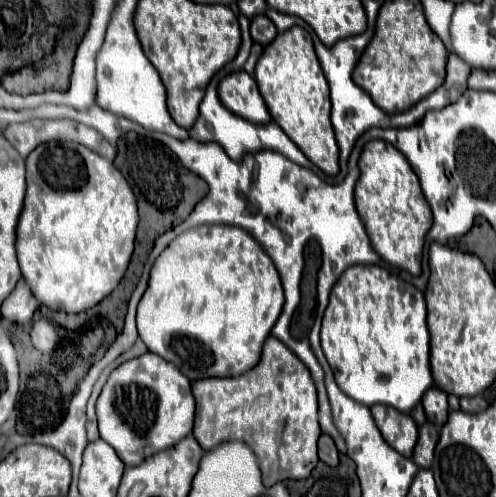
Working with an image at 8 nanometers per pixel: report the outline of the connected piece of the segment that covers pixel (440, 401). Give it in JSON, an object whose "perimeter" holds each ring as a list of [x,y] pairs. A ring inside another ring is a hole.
{"perimeter":[[[428,388],[424,392],[424,398],[422,398],[422,406],[424,406],[424,412],[426,412],[426,418],[434,424],[434,426],[442,426],[448,418],[448,398],[442,390],[438,388]]]}

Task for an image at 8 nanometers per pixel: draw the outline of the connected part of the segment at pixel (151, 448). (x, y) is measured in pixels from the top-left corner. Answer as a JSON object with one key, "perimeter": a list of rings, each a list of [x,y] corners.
{"perimeter":[[[146,352],[122,362],[108,378],[96,400],[100,438],[106,440],[126,466],[136,466],[144,458],[174,446],[192,432],[194,398],[190,380],[160,356]]]}

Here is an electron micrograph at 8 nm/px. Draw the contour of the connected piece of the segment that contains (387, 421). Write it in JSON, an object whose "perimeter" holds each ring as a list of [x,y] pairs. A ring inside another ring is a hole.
{"perimeter":[[[372,406],[372,418],[384,436],[384,440],[404,456],[412,456],[412,446],[416,444],[416,424],[408,414],[392,410],[392,406]]]}

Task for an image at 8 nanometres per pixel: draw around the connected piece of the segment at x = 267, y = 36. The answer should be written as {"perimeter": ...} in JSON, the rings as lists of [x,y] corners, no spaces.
{"perimeter":[[[256,16],[250,22],[250,34],[252,34],[254,42],[266,46],[266,44],[270,44],[276,38],[278,30],[276,30],[276,26],[266,16]]]}

